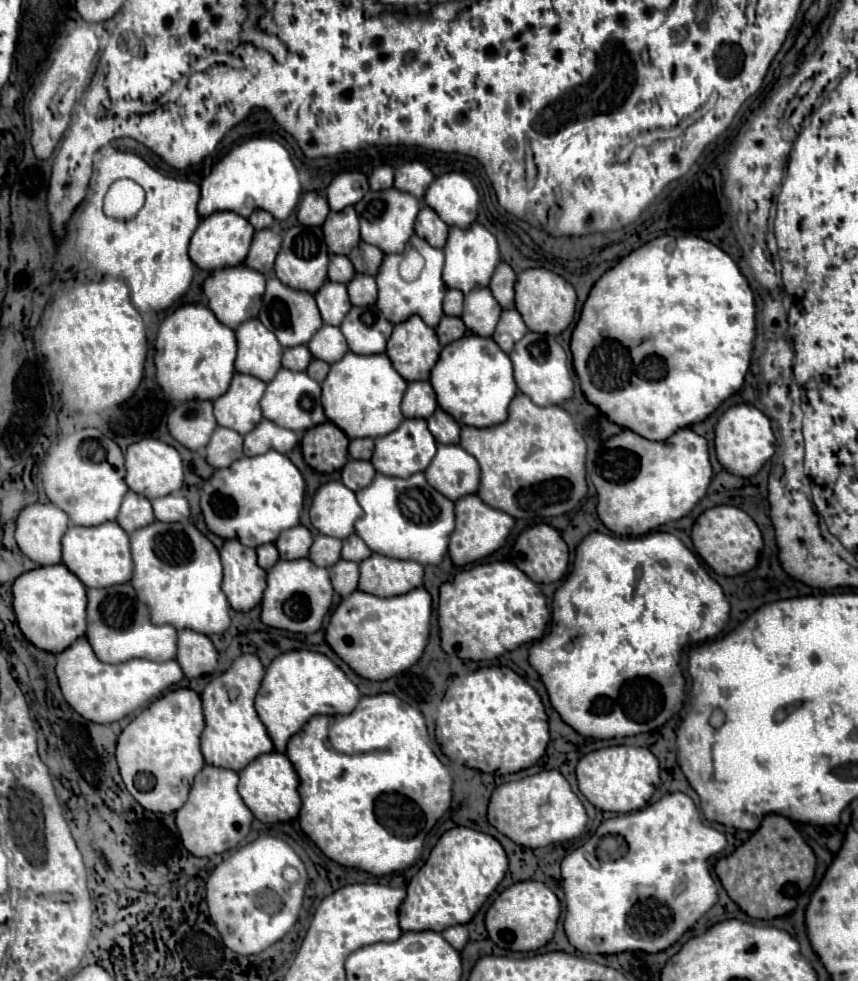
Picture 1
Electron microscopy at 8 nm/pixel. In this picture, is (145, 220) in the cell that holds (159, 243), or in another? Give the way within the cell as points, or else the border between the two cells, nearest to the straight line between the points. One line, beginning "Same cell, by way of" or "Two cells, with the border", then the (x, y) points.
Same cell, by way of (162, 228)

